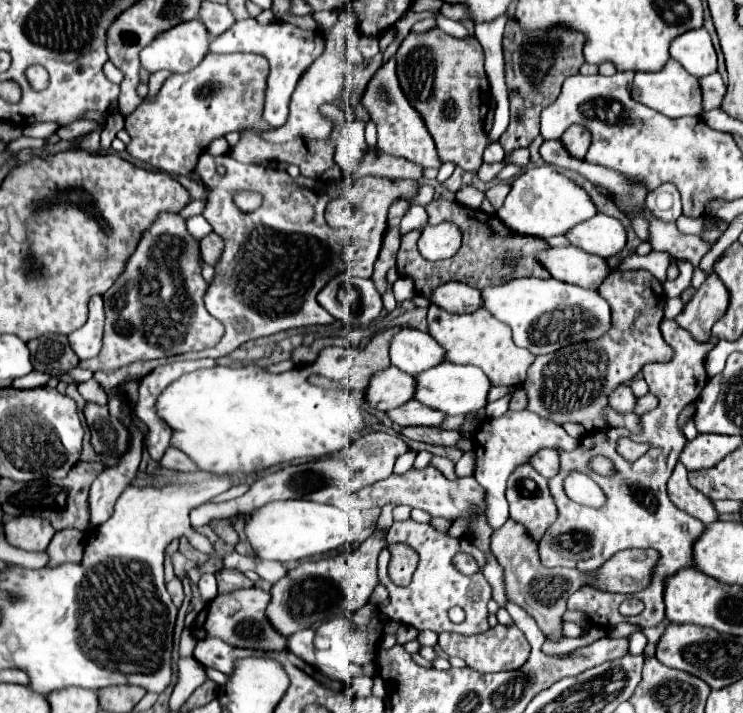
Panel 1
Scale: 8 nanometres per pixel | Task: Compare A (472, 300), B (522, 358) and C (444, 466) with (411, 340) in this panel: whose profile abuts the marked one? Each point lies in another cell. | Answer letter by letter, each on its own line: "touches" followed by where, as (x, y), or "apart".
A: apart
B: touches (437, 343)
C: apart

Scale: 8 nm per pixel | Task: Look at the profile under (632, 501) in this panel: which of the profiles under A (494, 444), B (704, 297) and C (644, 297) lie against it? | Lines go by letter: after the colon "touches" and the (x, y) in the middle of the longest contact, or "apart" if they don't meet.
A: touches (567, 450)
B: touches (689, 332)
C: touches (667, 343)

